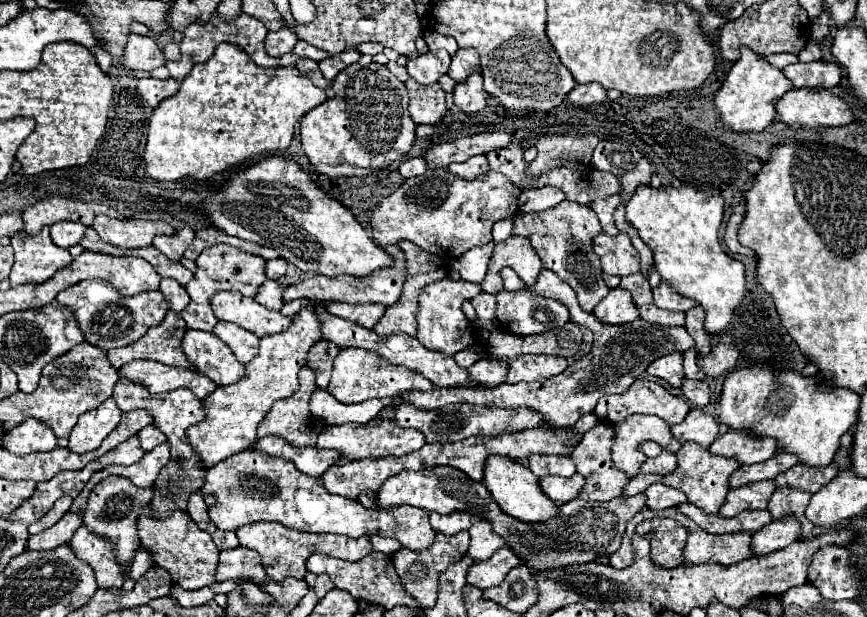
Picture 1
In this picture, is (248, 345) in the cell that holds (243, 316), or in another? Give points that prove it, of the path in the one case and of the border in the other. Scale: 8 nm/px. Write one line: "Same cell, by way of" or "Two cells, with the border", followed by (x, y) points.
Two cells, with the border (219, 321), (231, 322), (242, 326), (242, 328), (260, 338)

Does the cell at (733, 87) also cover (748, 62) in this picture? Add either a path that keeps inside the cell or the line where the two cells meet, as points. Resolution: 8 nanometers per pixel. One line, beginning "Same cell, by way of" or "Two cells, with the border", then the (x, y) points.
Same cell, by way of (734, 73)

